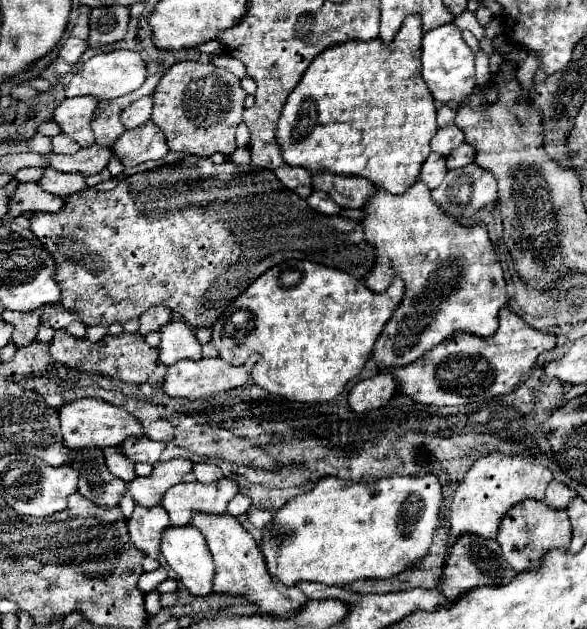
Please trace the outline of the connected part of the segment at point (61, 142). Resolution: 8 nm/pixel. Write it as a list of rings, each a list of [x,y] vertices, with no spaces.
[[[59,133],[59,135],[51,137],[51,143],[53,143],[55,153],[77,153],[81,149],[77,145],[77,141],[73,141],[71,137],[65,137],[65,133]]]

